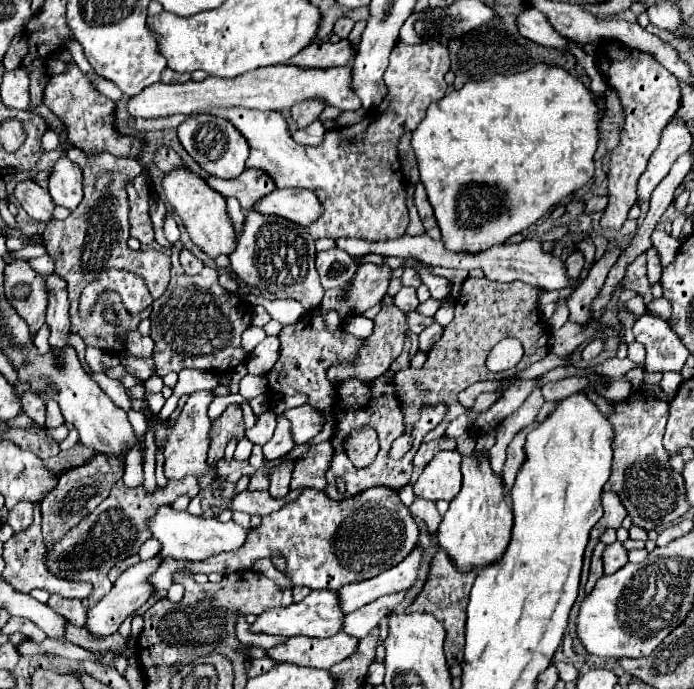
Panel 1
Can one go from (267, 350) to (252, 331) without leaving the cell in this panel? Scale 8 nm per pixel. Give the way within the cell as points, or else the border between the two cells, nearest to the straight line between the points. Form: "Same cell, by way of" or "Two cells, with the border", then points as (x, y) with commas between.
Two cells, with the border (247, 355), (250, 355), (267, 336)

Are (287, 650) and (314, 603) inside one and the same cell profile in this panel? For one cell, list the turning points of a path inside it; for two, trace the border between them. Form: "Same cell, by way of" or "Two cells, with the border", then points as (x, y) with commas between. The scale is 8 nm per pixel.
Two cells, with the border (288, 638), (295, 636), (304, 636), (313, 637), (314, 639), (320, 640), (326, 637), (331, 637), (333, 634), (341, 632)

